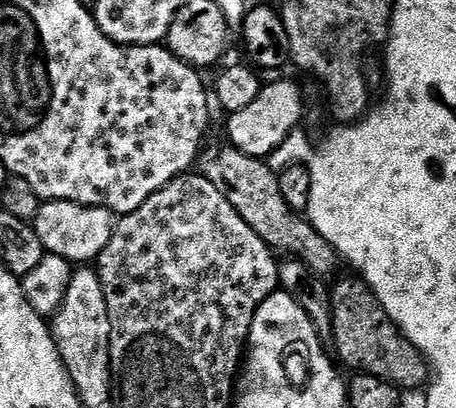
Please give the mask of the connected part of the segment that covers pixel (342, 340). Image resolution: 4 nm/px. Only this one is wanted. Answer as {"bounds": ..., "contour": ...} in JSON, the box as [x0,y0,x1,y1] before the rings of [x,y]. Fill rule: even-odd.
{"bounds":[331,276,431,391],"contour":[[[356,276],[341,281],[331,289],[333,306],[332,344],[337,344],[336,356],[341,356],[340,364],[354,369],[354,374],[377,376],[383,381],[397,386],[401,391],[424,386],[431,377],[431,366],[416,347],[405,338],[399,326],[389,318],[383,303],[374,295],[368,283]]]}

